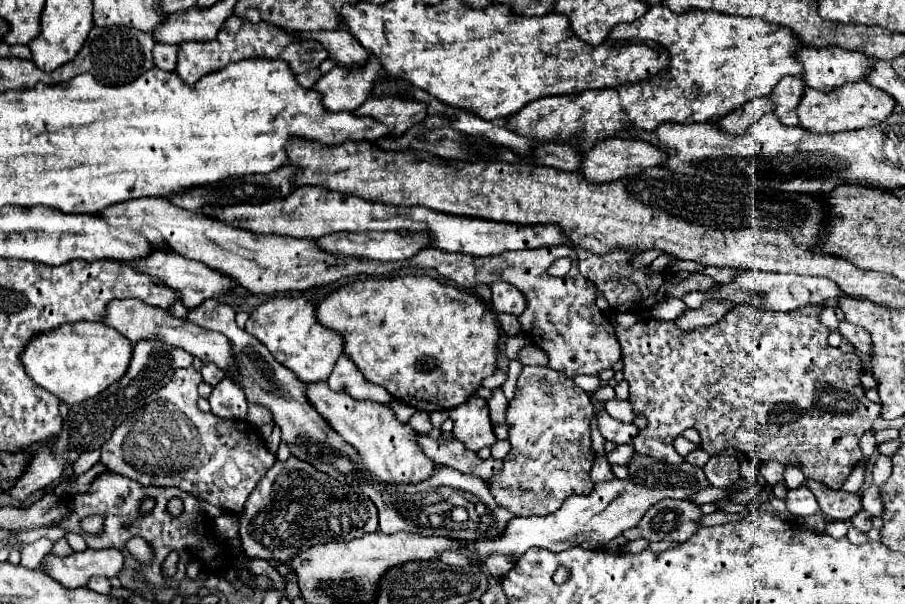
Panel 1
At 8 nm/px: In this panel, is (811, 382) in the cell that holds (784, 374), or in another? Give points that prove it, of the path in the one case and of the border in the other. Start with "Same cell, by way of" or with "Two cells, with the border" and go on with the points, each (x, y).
Same cell, by way of (783, 380), (799, 394)

